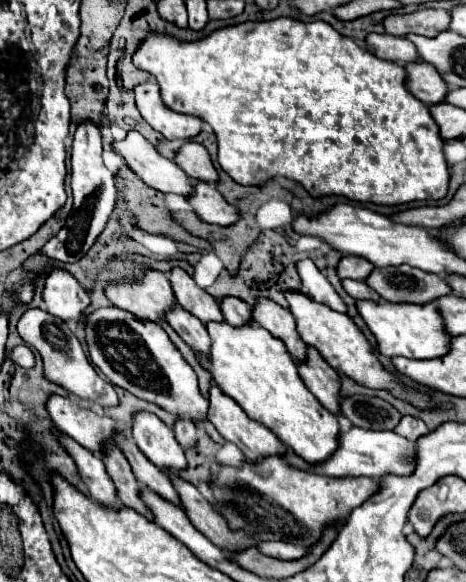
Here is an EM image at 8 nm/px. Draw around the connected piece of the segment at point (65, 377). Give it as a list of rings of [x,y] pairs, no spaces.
[[[25,309],[19,323],[17,323],[17,331],[27,345],[35,347],[41,353],[43,365],[45,365],[45,377],[49,381],[53,381],[57,385],[63,385],[69,393],[73,393],[77,397],[97,401],[101,407],[119,403],[113,385],[109,381],[99,379],[97,371],[89,363],[89,359],[87,359],[87,355],[85,355],[85,351],[79,343],[79,339],[73,335],[73,331],[67,327],[65,321],[61,321],[59,317],[49,315],[43,309]]]

